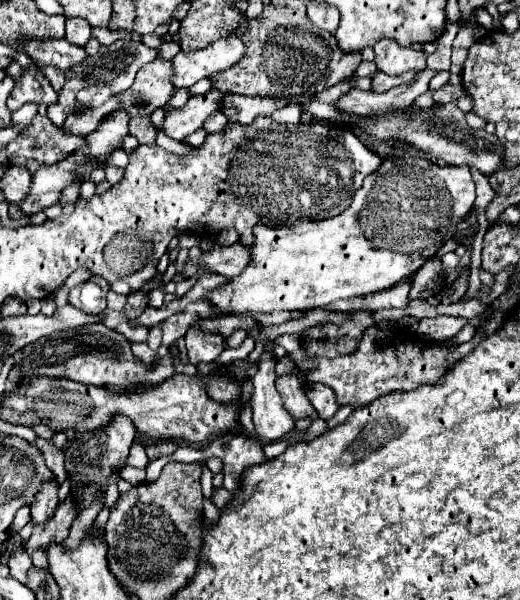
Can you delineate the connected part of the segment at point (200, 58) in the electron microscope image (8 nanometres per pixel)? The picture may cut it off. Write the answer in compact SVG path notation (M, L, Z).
M217 40L197 52L179 52L173 58L175 88L189 88L201 78L233 68L243 58L245 50L241 40Z

